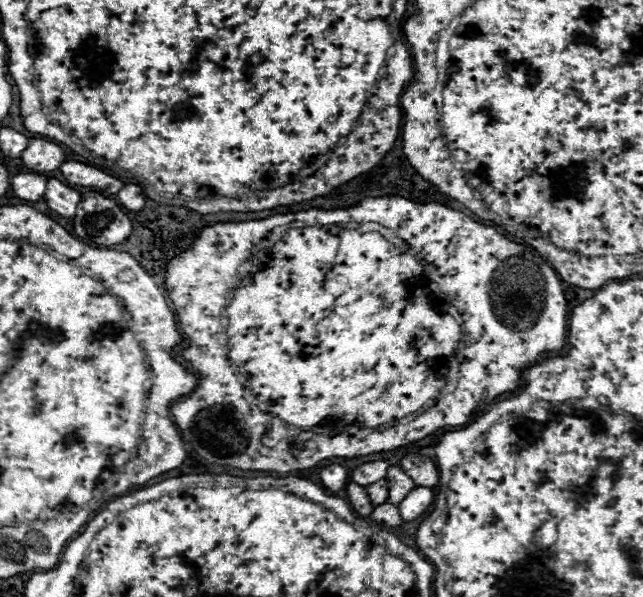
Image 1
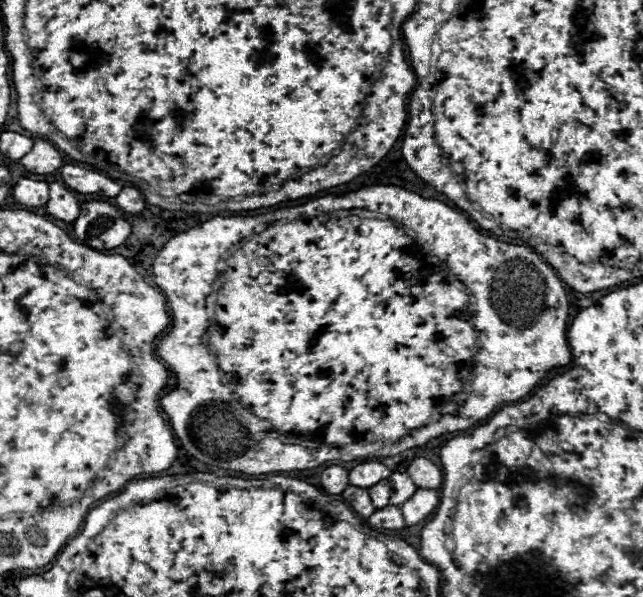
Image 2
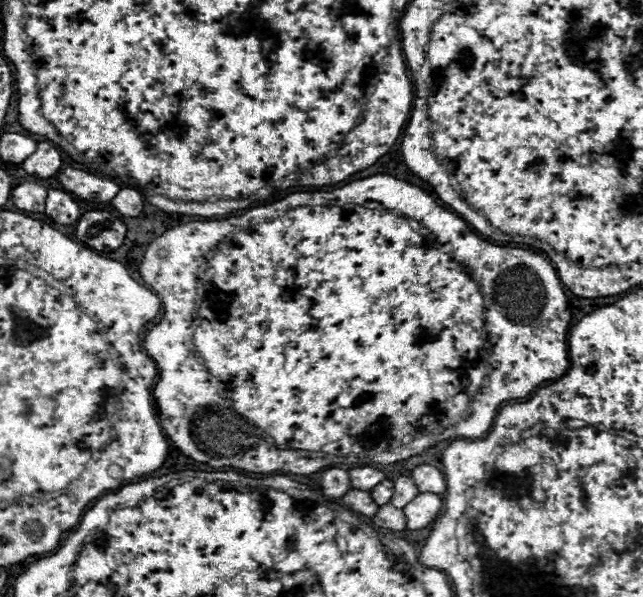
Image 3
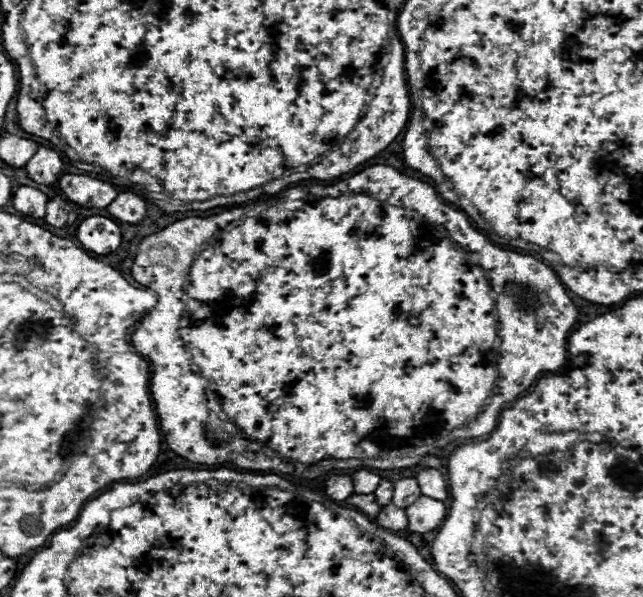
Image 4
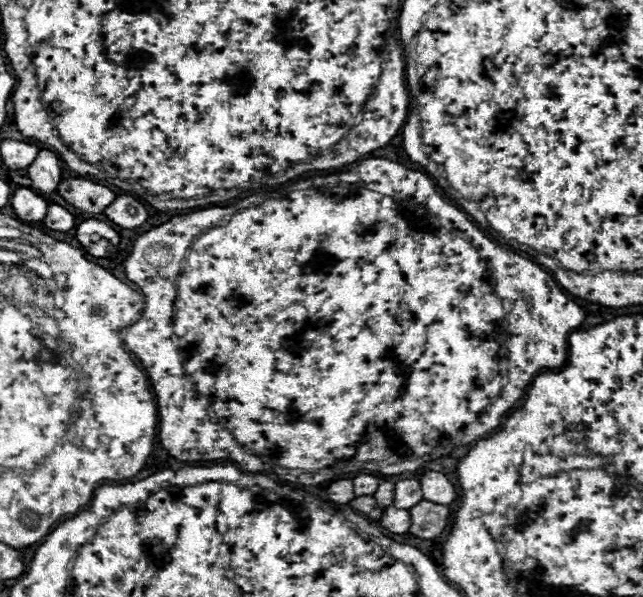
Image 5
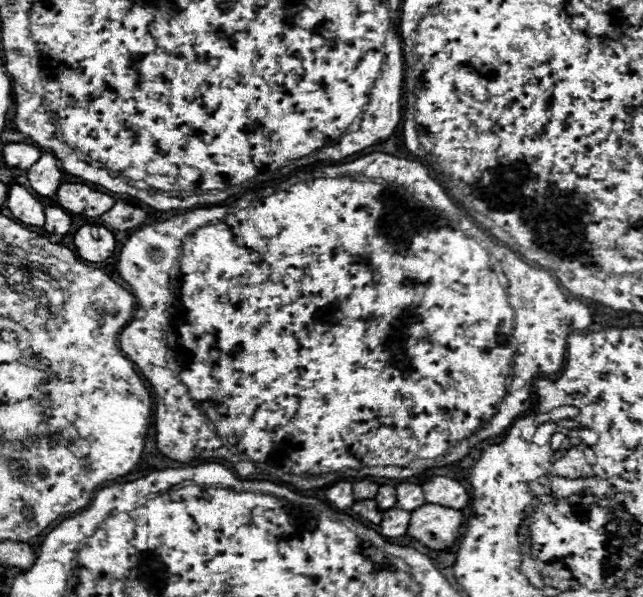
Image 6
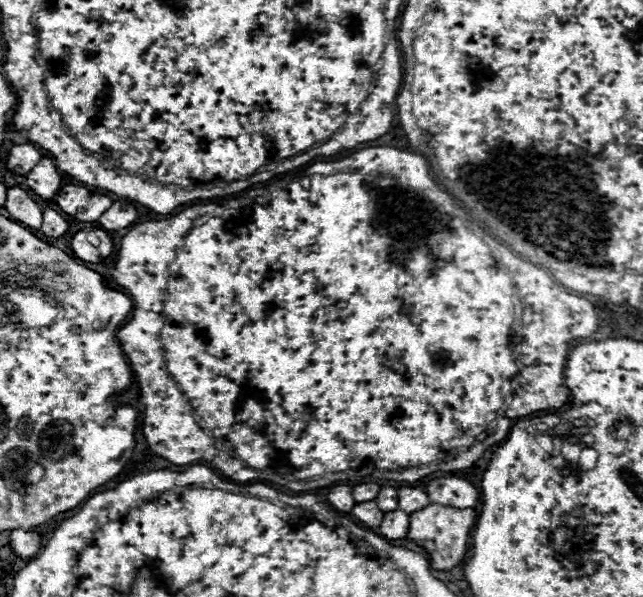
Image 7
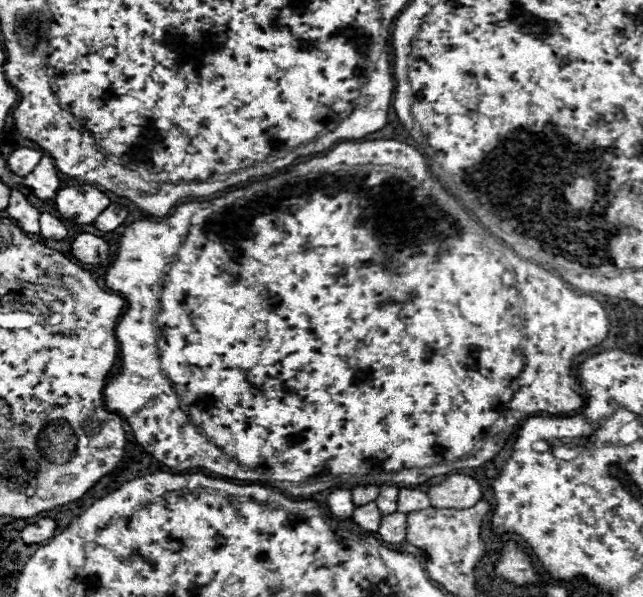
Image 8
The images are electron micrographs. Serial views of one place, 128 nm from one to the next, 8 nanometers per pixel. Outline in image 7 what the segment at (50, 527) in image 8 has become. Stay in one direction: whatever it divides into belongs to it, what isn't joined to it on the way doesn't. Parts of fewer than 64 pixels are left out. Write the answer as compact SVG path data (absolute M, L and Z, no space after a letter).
M12 530L10 532L10 548L16 556L20 556L24 560L32 560L32 556L40 548L40 534L24 532L24 530Z

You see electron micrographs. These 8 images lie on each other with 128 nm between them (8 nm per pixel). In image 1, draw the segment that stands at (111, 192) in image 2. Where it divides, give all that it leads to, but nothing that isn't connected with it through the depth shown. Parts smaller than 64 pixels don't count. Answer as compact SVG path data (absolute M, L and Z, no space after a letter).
M64 162L60 166L60 172L64 174L64 178L70 184L78 184L78 186L88 186L92 190L104 192L104 194L118 194L118 190L124 188L124 182L82 162Z

